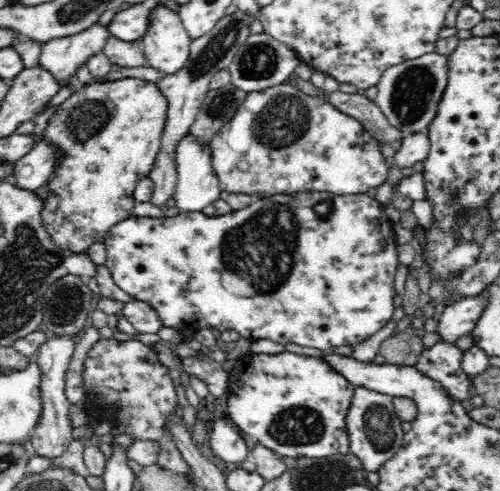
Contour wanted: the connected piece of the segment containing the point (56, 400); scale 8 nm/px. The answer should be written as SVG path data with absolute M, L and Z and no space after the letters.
M50 338L40 345L32 359L41 369L41 396L43 415L41 423L32 435L31 444L40 456L58 458L70 447L70 421L68 417L69 405L64 395L65 373L73 357L75 345L79 338Z

